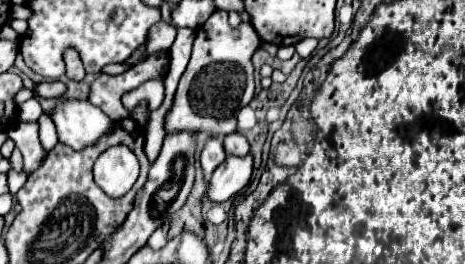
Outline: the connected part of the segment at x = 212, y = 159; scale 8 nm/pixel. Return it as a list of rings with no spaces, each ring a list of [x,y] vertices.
[[[209,137],[209,141],[203,145],[203,151],[201,151],[201,167],[203,167],[205,179],[209,179],[213,169],[223,161],[225,161],[223,137]]]

